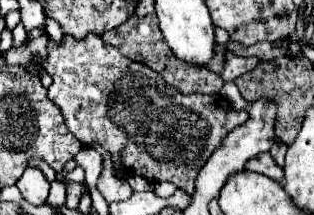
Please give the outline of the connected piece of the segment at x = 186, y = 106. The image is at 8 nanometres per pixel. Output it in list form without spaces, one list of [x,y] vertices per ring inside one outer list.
[[[67,35],[61,45],[51,41],[45,71],[52,78],[47,94],[49,99],[61,109],[65,125],[83,145],[93,145],[93,141],[97,141],[107,153],[125,151],[123,165],[127,171],[143,175],[151,181],[171,181],[187,195],[193,195],[195,175],[203,167],[205,159],[211,157],[231,129],[249,119],[247,111],[231,109],[221,95],[183,95],[175,91],[175,87],[165,83],[159,73],[143,63],[129,61],[115,47],[105,45],[99,35],[87,35],[81,41]]]

